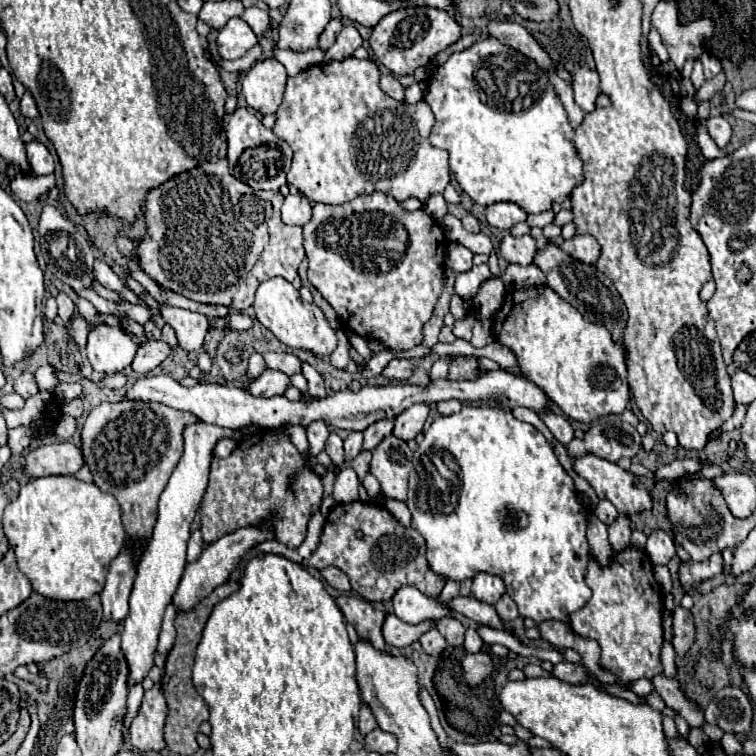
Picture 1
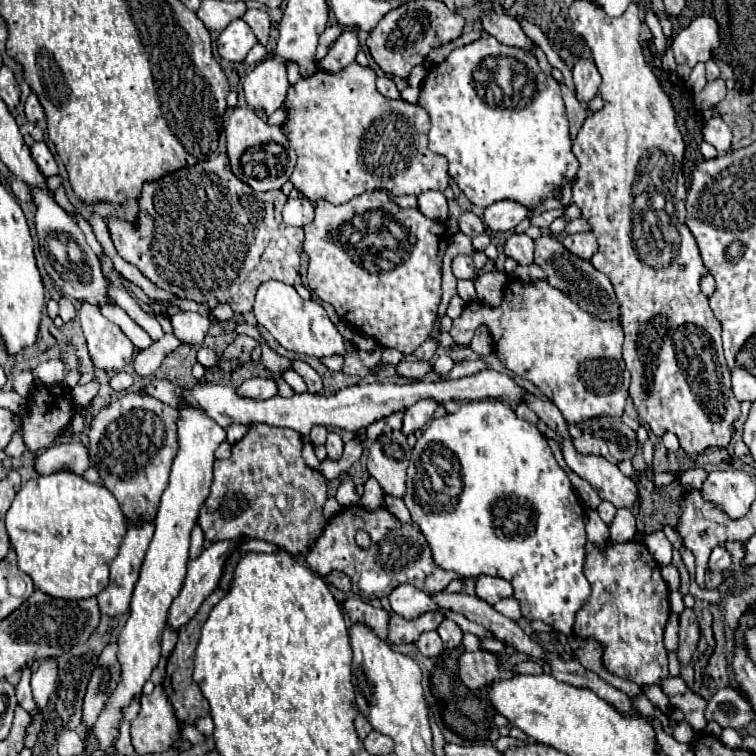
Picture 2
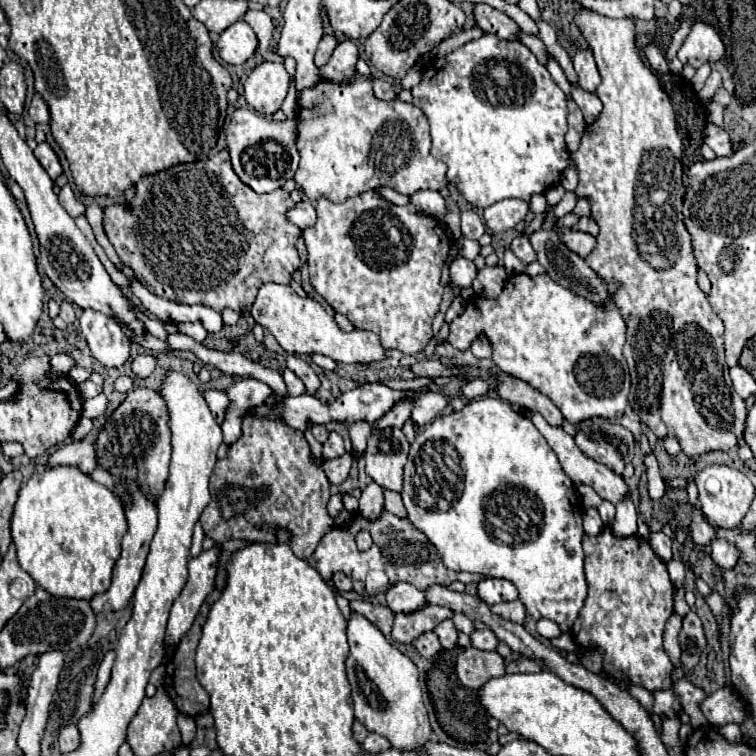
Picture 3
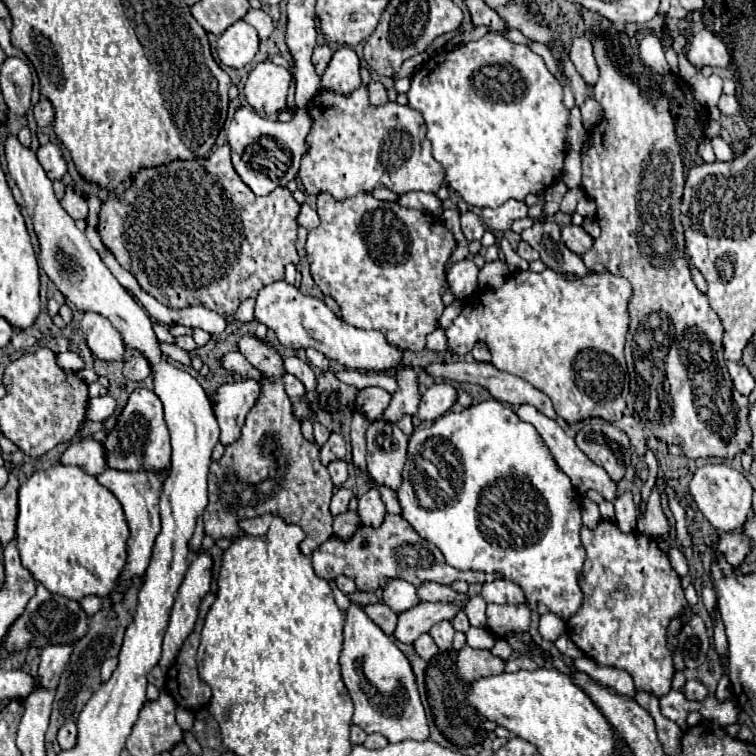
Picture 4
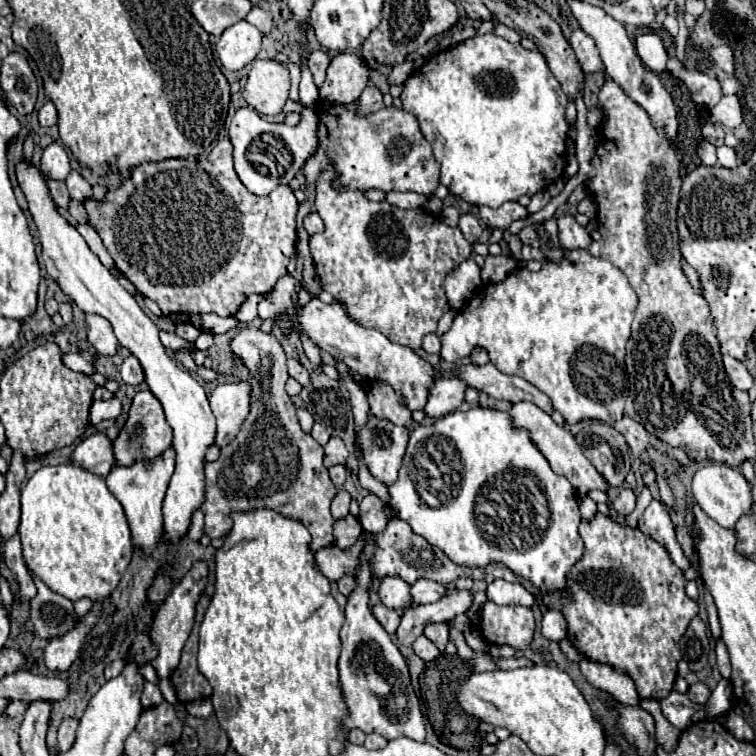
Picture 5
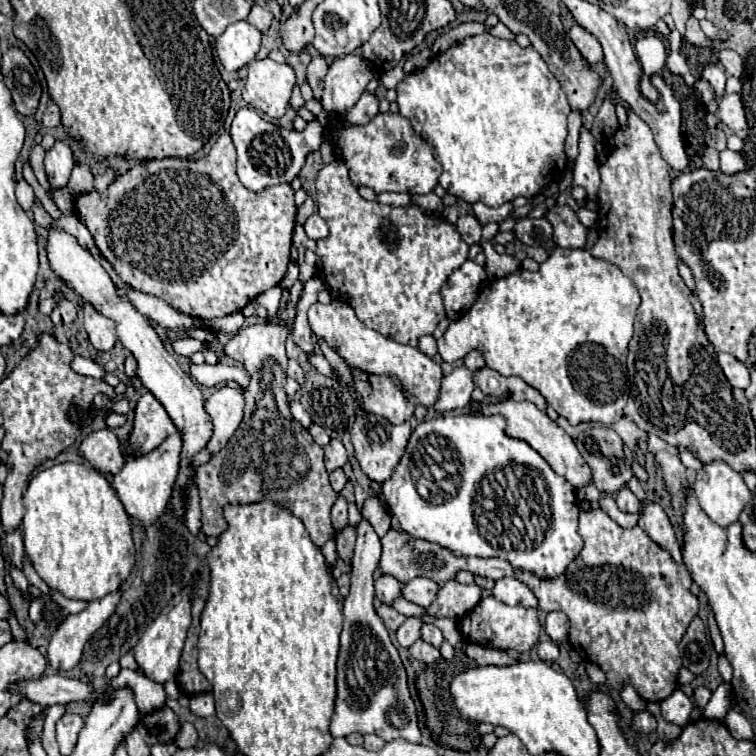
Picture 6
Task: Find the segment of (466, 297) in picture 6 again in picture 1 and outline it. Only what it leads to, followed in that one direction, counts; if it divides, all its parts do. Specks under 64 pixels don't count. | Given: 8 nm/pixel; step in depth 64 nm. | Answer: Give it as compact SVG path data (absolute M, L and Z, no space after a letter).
M452 242L448 246L448 256L446 256L446 268L454 270L454 272L466 272L472 268L472 252L458 242Z

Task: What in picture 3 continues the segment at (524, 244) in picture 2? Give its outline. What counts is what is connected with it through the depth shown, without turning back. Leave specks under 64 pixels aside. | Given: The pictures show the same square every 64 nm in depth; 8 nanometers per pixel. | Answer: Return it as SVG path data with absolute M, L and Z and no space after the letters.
M518 234L518 236L512 240L510 250L512 250L514 256L520 258L524 264L530 264L530 262L536 260L536 252L534 252L534 248L530 246L530 240L528 240L524 234Z

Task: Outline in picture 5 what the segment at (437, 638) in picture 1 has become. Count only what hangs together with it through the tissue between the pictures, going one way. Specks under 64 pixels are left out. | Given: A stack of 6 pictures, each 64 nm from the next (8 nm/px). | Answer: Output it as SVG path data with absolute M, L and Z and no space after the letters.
M420 636L416 642L414 642L414 652L424 660L424 662L430 662L430 660L434 660L440 652L438 652L438 648L426 638L426 636Z

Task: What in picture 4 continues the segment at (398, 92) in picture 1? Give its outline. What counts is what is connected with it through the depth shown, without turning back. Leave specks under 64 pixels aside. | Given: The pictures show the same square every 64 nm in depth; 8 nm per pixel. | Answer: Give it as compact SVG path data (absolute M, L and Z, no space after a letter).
M370 82L368 84L368 92L370 92L370 102L374 106L388 102L388 92L386 92L386 88L380 82Z

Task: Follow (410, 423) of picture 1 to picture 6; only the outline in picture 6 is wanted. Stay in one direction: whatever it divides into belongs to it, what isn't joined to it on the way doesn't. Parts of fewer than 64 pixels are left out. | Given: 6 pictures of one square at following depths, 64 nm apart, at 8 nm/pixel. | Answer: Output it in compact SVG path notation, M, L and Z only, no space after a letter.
M466 366L454 368L450 374L444 376L440 384L440 396L432 406L434 412L444 414L452 410L462 410L470 402L470 394L474 390L472 372Z

